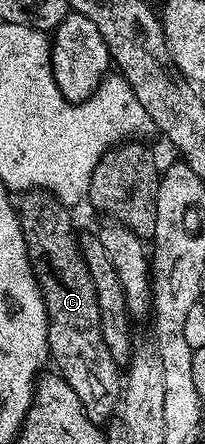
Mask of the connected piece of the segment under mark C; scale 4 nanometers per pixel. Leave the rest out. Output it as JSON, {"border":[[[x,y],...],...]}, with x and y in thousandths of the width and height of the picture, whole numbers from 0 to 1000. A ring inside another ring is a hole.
{"border":[[[166,428],[98,435],[102,516],[122,529],[141,588],[220,682],[220,705],[239,718],[239,797],[254,818],[278,818],[273,836],[356,872],[366,887],[385,887],[385,905],[405,905],[424,941],[444,941],[444,950],[507,957],[556,944],[576,926],[580,903],[600,890],[600,838],[541,806],[522,770],[502,770],[463,635],[444,626],[444,608],[424,608],[424,590],[395,570],[380,525],[356,525],[356,486],[337,477],[351,475],[273,450],[244,432]]]}

